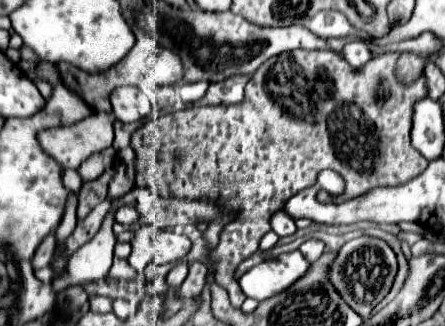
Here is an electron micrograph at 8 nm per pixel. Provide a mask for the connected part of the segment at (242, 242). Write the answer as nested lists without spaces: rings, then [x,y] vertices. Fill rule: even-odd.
[[[323,48],[323,50],[291,50],[291,52],[283,52],[283,54],[277,54],[275,58],[269,58],[267,62],[263,62],[263,66],[259,66],[259,70],[249,78],[247,86],[245,86],[245,100],[241,104],[235,104],[235,106],[191,106],[191,108],[183,108],[179,112],[171,112],[171,114],[163,114],[161,118],[157,120],[149,120],[145,122],[141,128],[137,128],[133,134],[131,134],[131,148],[135,150],[135,156],[137,156],[137,166],[135,170],[139,170],[139,184],[151,188],[155,194],[161,194],[161,196],[179,196],[179,198],[199,198],[199,196],[207,196],[207,198],[217,198],[221,200],[223,204],[227,204],[231,210],[237,210],[239,216],[237,220],[229,222],[225,226],[225,230],[221,232],[221,242],[217,248],[211,250],[211,260],[215,262],[215,282],[219,286],[223,286],[227,292],[229,292],[229,298],[231,298],[231,304],[233,306],[241,306],[243,300],[245,300],[245,294],[241,292],[237,280],[235,280],[235,268],[239,266],[241,260],[245,260],[247,256],[251,256],[253,252],[257,252],[257,246],[263,238],[263,234],[267,234],[271,230],[269,226],[269,218],[271,214],[275,214],[277,210],[283,208],[283,204],[295,196],[297,192],[309,188],[315,184],[317,180],[317,174],[325,168],[331,168],[331,170],[337,170],[345,182],[347,182],[347,188],[341,196],[333,198],[329,196],[327,192],[317,192],[317,198],[321,202],[347,202],[349,198],[357,198],[359,194],[365,194],[367,190],[373,190],[375,186],[399,186],[403,182],[409,182],[411,178],[415,178],[417,174],[421,174],[425,168],[427,168],[427,160],[411,146],[411,140],[409,140],[409,132],[411,132],[411,104],[423,96],[427,96],[427,90],[425,90],[425,78],[421,76],[417,82],[413,84],[401,84],[397,78],[395,78],[395,64],[397,64],[397,58],[399,54],[381,54],[381,56],[375,56],[371,58],[363,68],[355,70],[351,68],[345,58],[341,58],[337,52],[329,50],[329,48]]]

